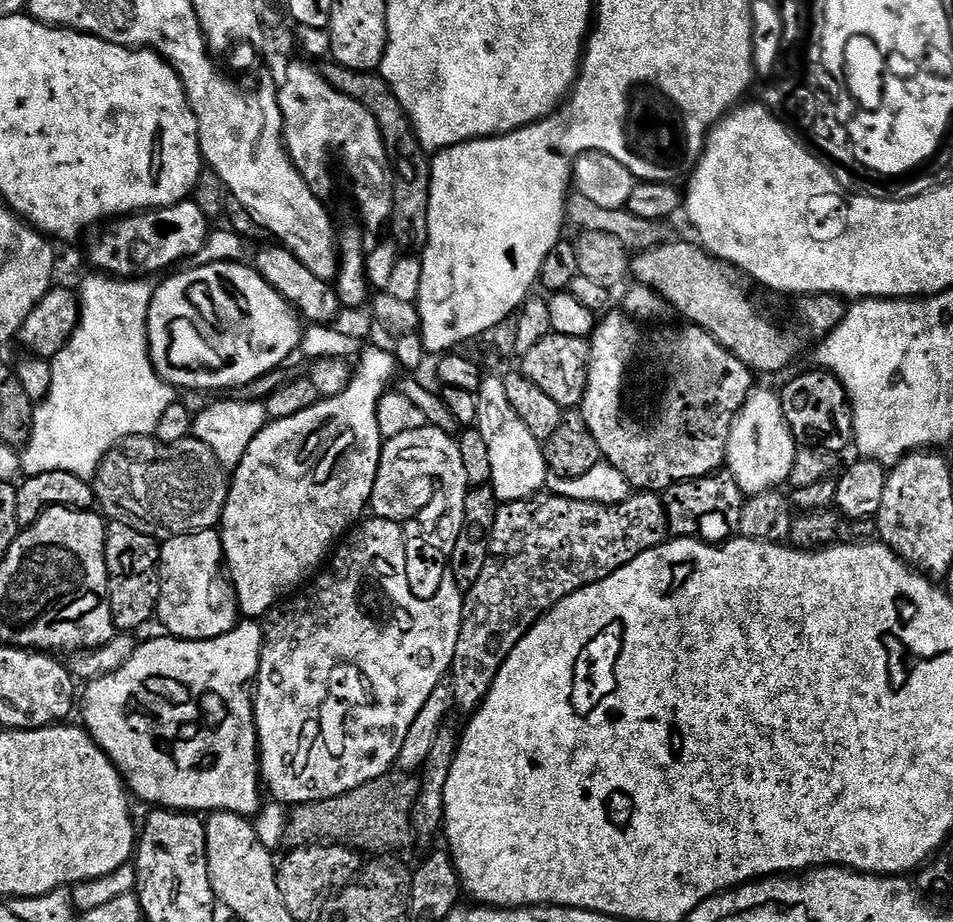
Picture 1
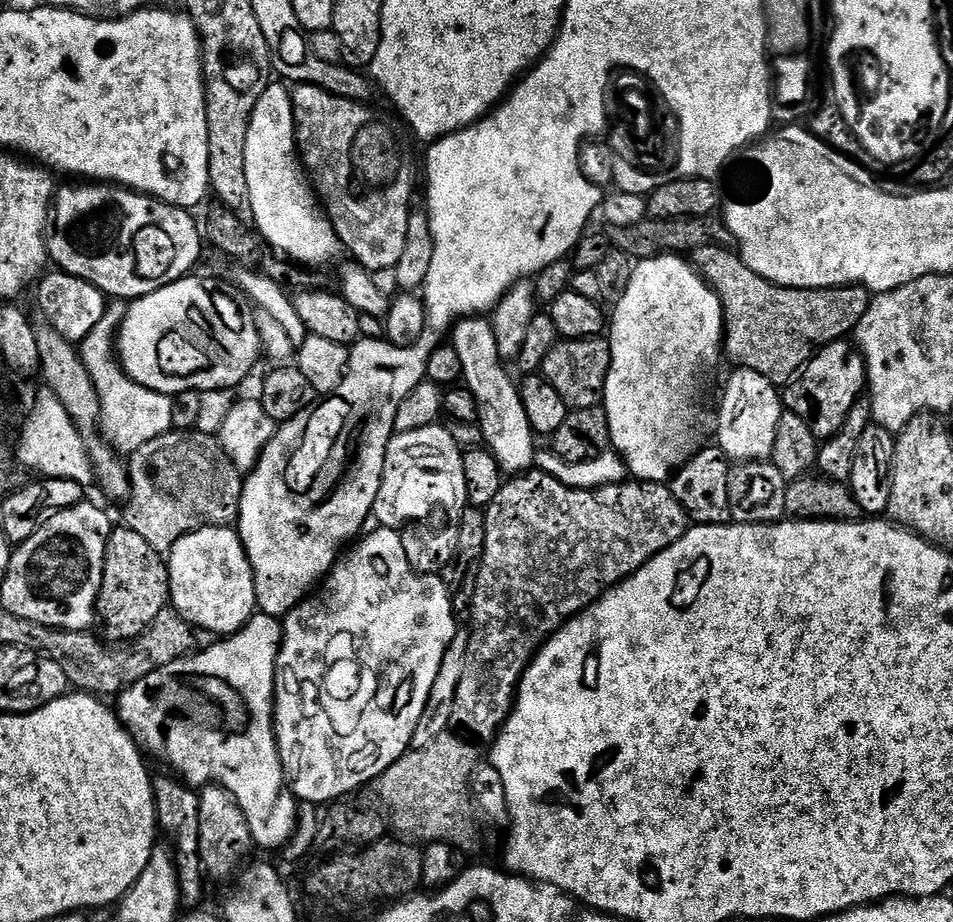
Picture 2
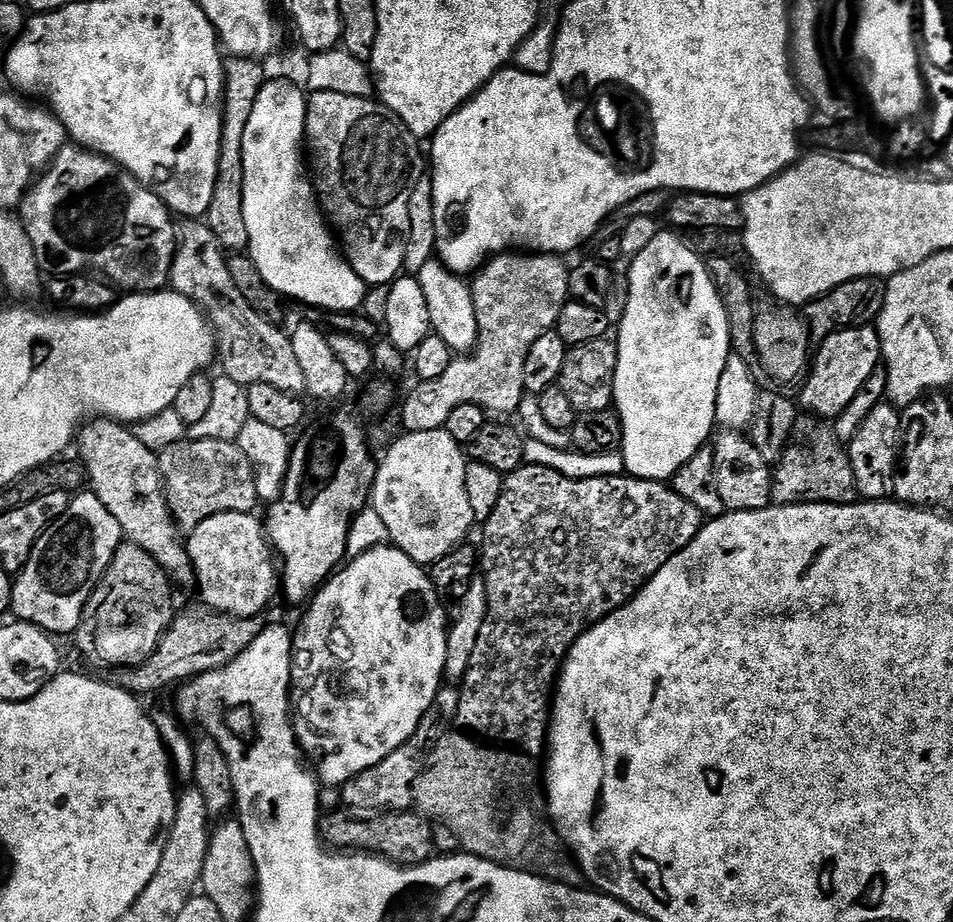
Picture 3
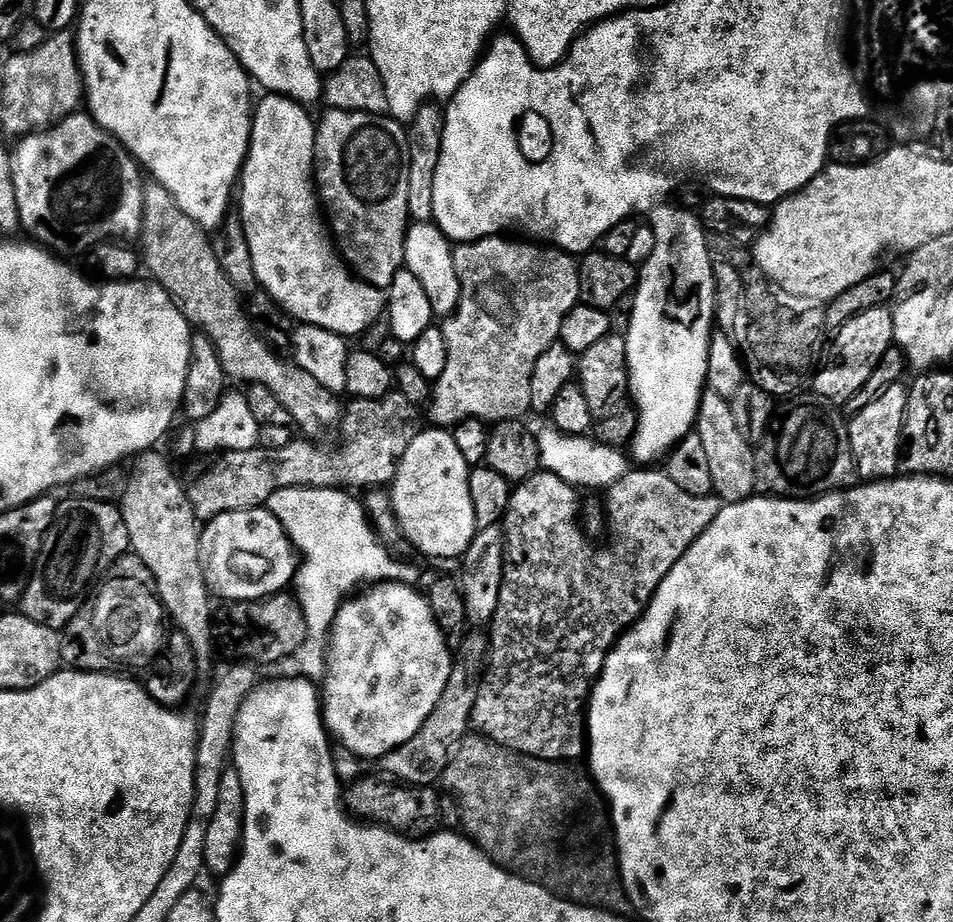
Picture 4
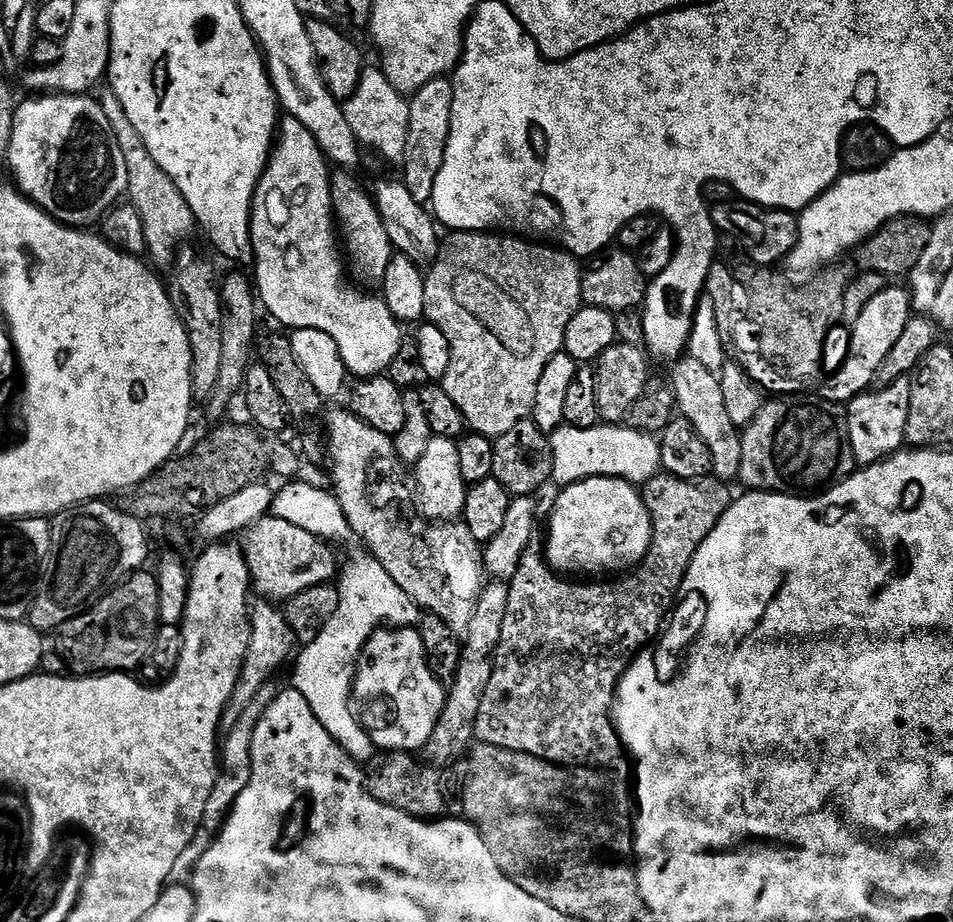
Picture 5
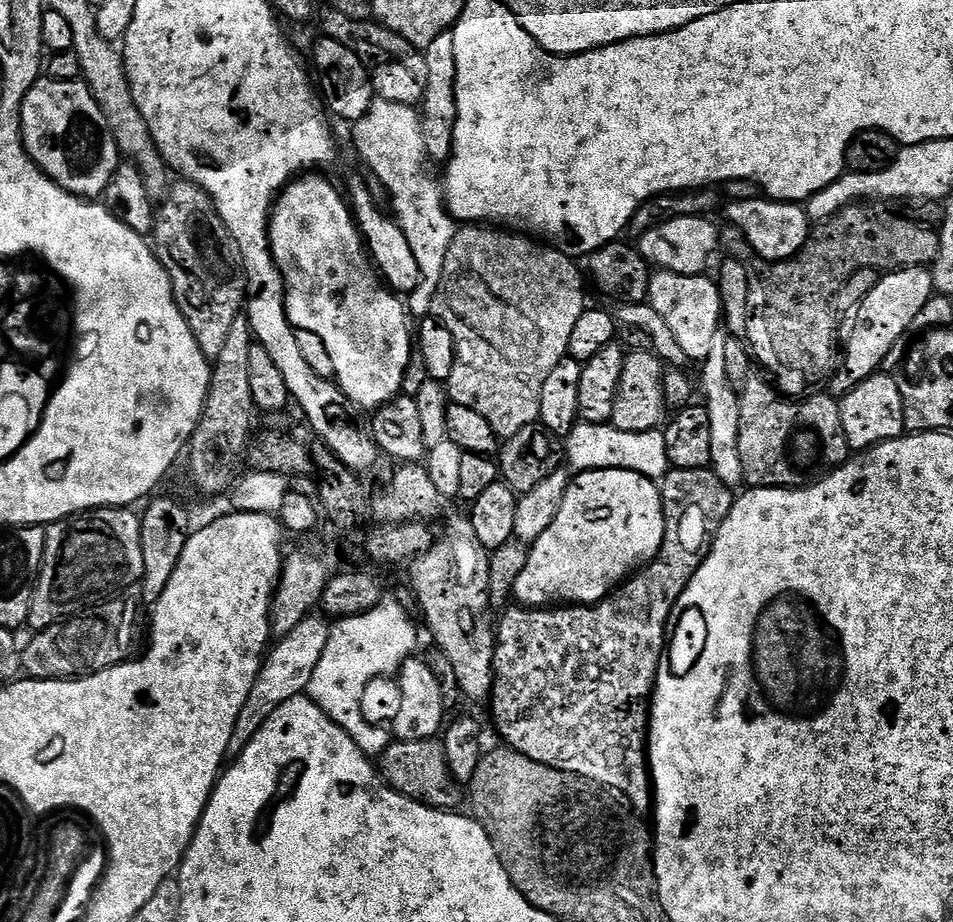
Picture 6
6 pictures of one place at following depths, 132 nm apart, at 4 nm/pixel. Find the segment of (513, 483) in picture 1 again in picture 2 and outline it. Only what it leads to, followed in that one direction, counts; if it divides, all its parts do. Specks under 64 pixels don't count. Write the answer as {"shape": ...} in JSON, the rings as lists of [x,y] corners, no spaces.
{"shape":[[[484,318],[461,319],[450,333],[450,343],[458,350],[458,358],[462,358],[463,387],[468,388],[478,402],[478,423],[488,451],[494,454],[498,466],[506,474],[529,471],[538,455],[538,440],[522,407],[517,381],[512,381],[511,374],[504,369],[506,361],[498,350],[491,323]]]}

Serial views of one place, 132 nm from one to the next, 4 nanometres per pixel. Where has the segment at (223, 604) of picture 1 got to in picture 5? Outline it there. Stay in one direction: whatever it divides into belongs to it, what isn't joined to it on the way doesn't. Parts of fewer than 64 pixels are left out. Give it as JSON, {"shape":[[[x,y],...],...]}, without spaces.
{"shape":[[[271,514],[245,528],[238,543],[248,564],[251,587],[255,591],[257,588],[261,597],[276,602],[286,602],[315,584],[329,583],[338,570],[337,565],[332,565],[331,547],[325,541],[317,540],[310,530],[294,526],[294,522],[282,522],[282,518]]]}

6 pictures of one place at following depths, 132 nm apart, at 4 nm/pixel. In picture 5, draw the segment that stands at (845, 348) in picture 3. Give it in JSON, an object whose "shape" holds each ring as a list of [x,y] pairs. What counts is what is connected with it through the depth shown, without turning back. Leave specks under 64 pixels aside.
{"shape":[[[885,286],[882,294],[870,298],[870,302],[866,302],[866,306],[854,317],[853,324],[856,325],[852,328],[852,341],[848,344],[848,357],[845,358],[844,365],[828,381],[823,381],[823,399],[847,405],[855,396],[869,391],[886,354],[890,354],[894,342],[898,342],[902,330],[906,330],[906,322],[912,319],[913,315],[912,298],[907,287]]]}

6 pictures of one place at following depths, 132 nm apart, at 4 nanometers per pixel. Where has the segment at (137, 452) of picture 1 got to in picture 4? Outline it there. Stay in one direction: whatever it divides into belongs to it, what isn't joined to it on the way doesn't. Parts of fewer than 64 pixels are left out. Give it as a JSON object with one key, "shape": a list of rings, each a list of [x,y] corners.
{"shape":[[[395,390],[381,400],[353,399],[351,403],[338,425],[340,445],[337,448],[323,448],[320,442],[308,438],[293,438],[281,449],[259,446],[217,455],[208,472],[202,473],[187,489],[197,521],[207,522],[218,514],[265,507],[275,492],[287,488],[376,490],[391,485],[410,442],[414,442],[421,427],[416,417],[417,405]]]}

